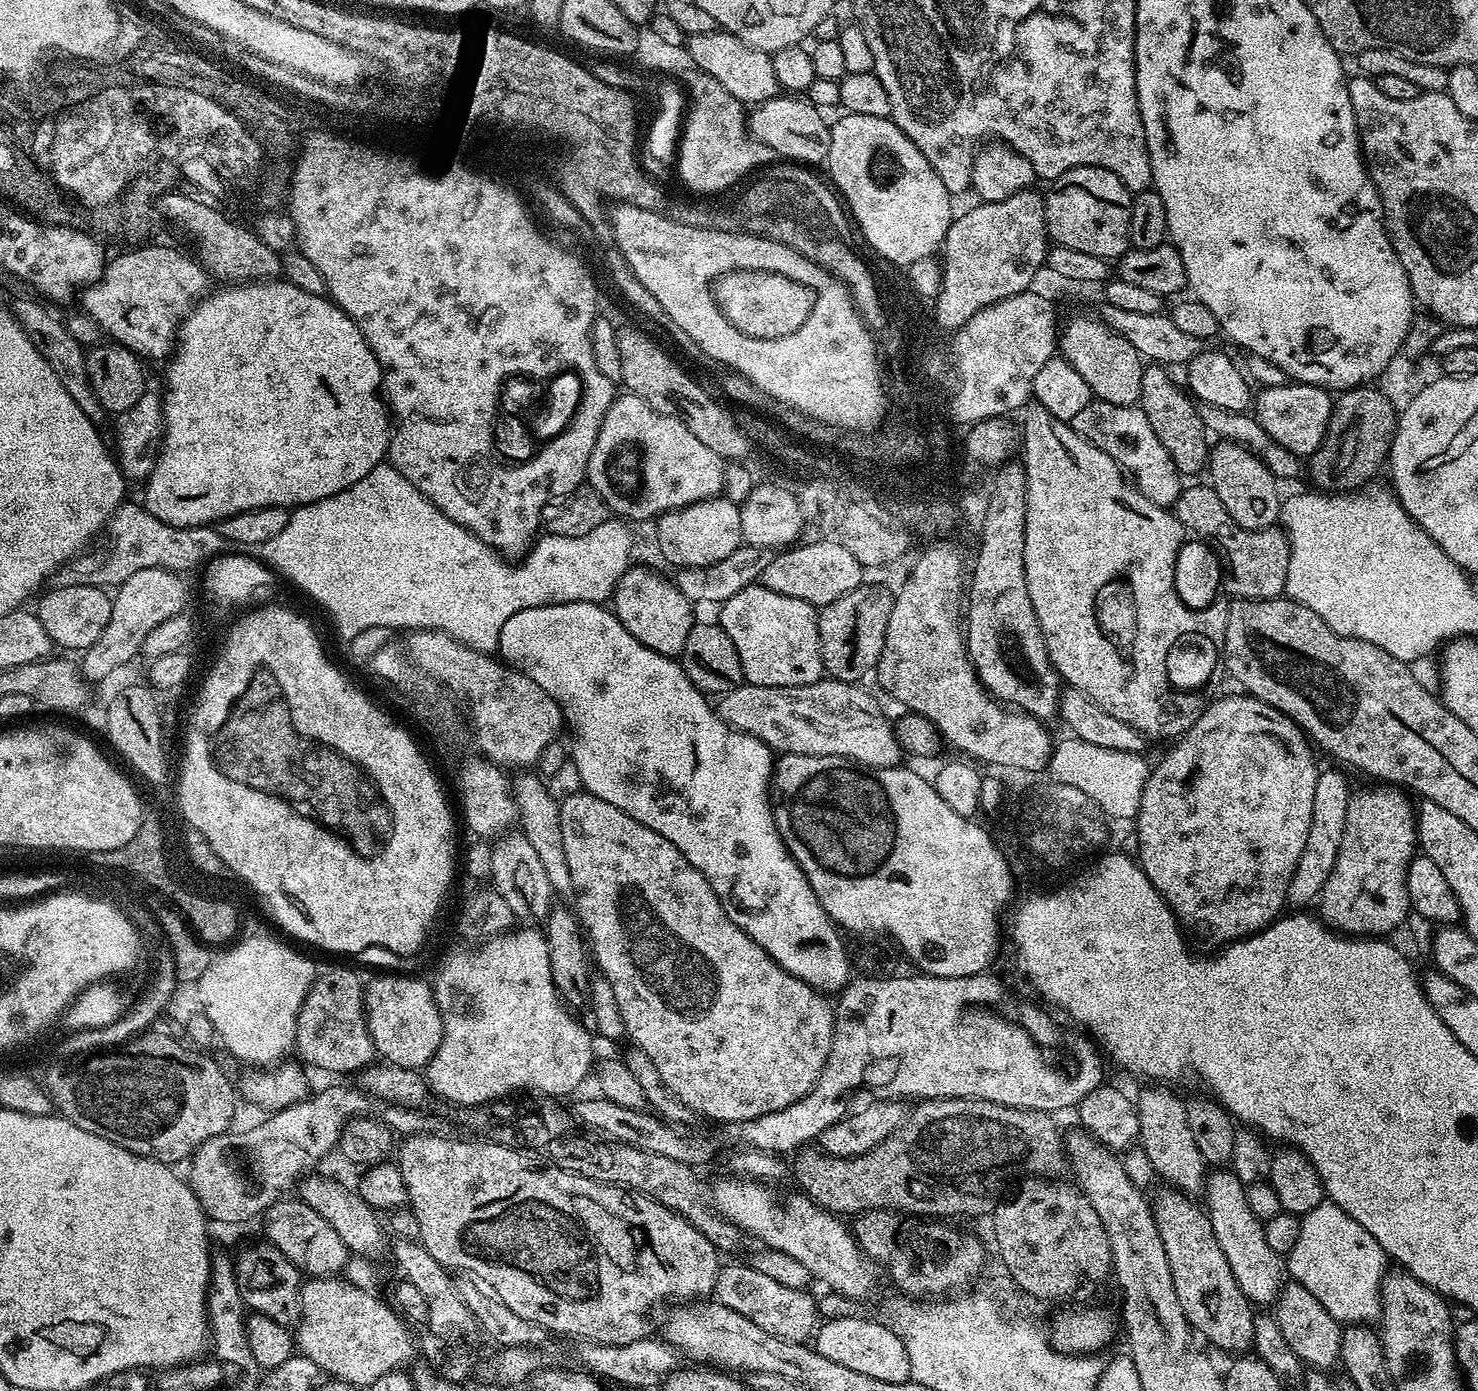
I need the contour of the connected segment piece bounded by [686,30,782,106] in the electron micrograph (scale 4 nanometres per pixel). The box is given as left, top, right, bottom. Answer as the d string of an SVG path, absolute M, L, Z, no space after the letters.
M717 30L710 34L687 37L686 47L697 69L710 74L710 78L717 82L722 82L722 86L726 86L726 90L730 90L730 94L734 94L734 98L741 100L744 105L755 106L781 95L782 89L778 74L774 72L772 56L742 42L742 38Z

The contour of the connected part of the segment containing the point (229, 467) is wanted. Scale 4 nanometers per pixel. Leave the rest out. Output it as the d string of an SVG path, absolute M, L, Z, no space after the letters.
M273 278L271 280L258 280L255 282L232 282L227 286L220 286L220 289L209 291L197 303L196 307L184 317L180 324L180 330L176 338L176 347L174 355L167 361L168 364L168 385L162 388L162 403L164 406L164 442L160 457L156 459L156 465L144 488L144 499L142 504L148 509L154 518L160 519L170 526L176 527L202 527L204 525L215 525L221 520L230 518L234 514L242 514L246 510L254 510L255 508L269 508L270 506L278 506L279 508L287 508L295 510L301 504L313 504L322 498L330 498L334 494L338 494L342 490L346 490L350 486L354 486L354 482L358 482L362 478L366 478L366 474L370 474L370 470L374 470L374 466L378 466L385 459L390 443L390 412L386 407L385 401L382 399L382 369L376 356L370 350L370 346L366 342L366 338L360 333L360 328L350 317L342 311L327 295L319 296L316 292L307 292L304 288L299 288L296 284L291 284L285 278Z

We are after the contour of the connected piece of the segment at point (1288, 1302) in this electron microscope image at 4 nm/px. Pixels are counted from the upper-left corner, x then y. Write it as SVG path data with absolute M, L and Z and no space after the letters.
M1290 1280L1281 1287L1274 1317L1283 1339L1301 1363L1325 1372L1339 1363L1343 1327L1300 1283Z

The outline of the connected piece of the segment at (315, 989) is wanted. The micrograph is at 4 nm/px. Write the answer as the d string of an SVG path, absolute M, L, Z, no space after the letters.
M352 968L321 971L312 981L312 988L306 994L296 1019L294 1048L297 1053L300 1051L299 1059L305 1065L313 1064L324 1072L359 1074L377 1059L378 1053L368 1029L368 1017L364 1015L365 991L365 981L360 981L359 974Z

